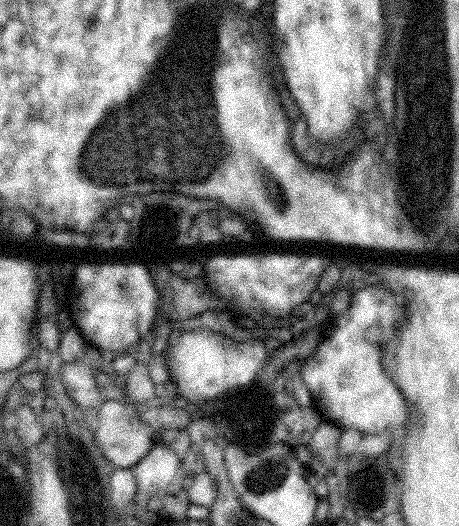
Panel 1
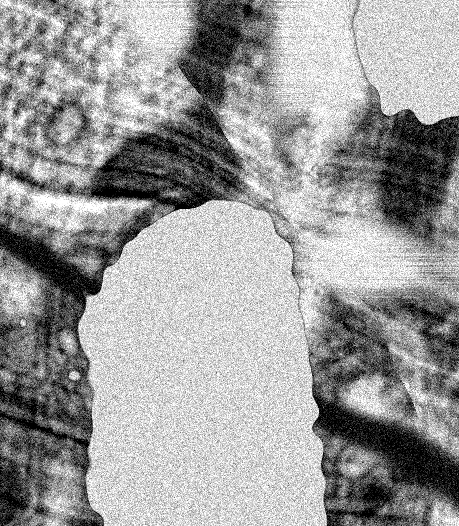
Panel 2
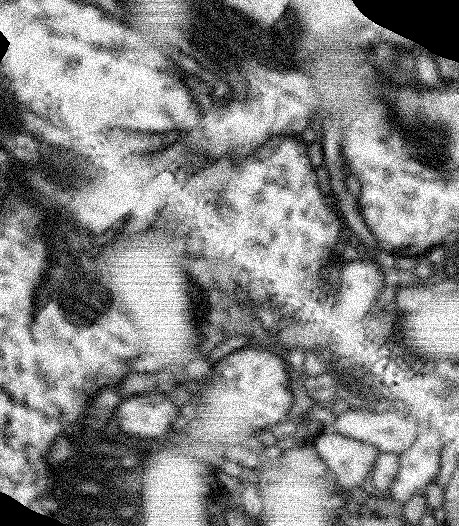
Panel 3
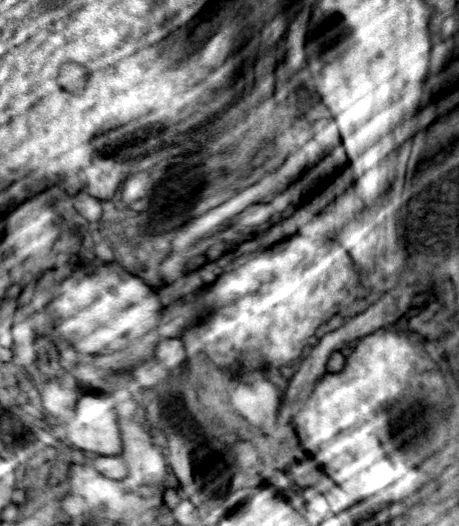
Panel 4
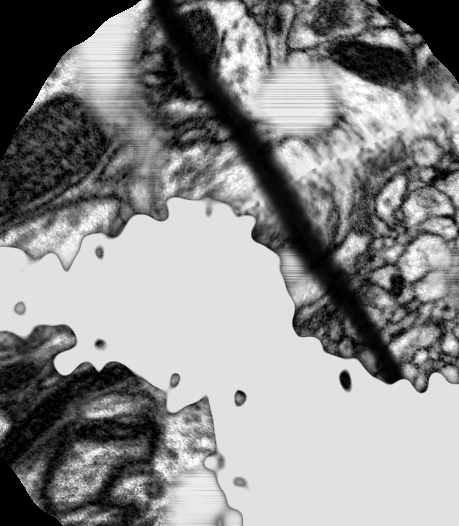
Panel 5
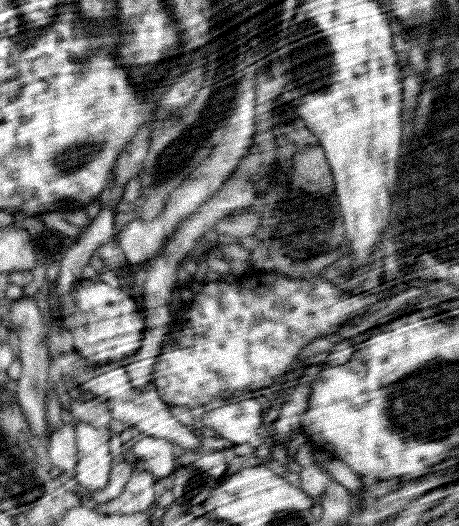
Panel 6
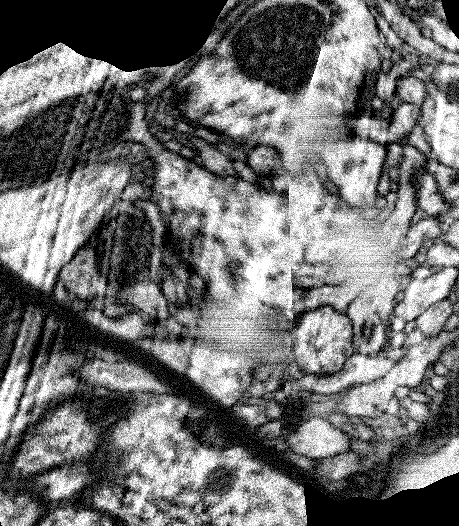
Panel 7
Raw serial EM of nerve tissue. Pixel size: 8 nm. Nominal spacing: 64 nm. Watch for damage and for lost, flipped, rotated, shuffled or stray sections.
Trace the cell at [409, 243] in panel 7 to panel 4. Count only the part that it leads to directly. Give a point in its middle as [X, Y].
[179, 460]

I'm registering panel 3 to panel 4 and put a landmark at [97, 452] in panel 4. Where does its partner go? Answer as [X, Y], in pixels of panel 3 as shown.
[370, 468]

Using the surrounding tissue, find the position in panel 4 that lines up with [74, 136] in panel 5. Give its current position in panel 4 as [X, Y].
[428, 232]

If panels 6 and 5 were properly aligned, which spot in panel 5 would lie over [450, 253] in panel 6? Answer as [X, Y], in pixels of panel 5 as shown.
[92, 117]

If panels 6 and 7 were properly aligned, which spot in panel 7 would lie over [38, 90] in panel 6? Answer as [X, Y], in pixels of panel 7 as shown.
[153, 498]

